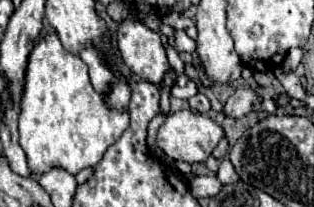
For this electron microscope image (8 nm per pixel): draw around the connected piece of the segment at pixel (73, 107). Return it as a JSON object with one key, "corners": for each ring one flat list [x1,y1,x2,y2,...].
{"corners":[[55,33,41,37,35,43,33,53,29,55,25,89,23,89,23,99,21,99,21,115,19,115,19,135,21,135,19,143,27,155,31,173,43,175,43,173,59,167,59,169,69,171,71,175,77,175,81,169,97,165,97,161,101,161,103,153,129,127,127,103,129,103,129,85,119,83,113,87,113,91,109,95,95,93,95,89,91,87,91,81,89,81,87,65,81,61,81,57,65,51]]}

